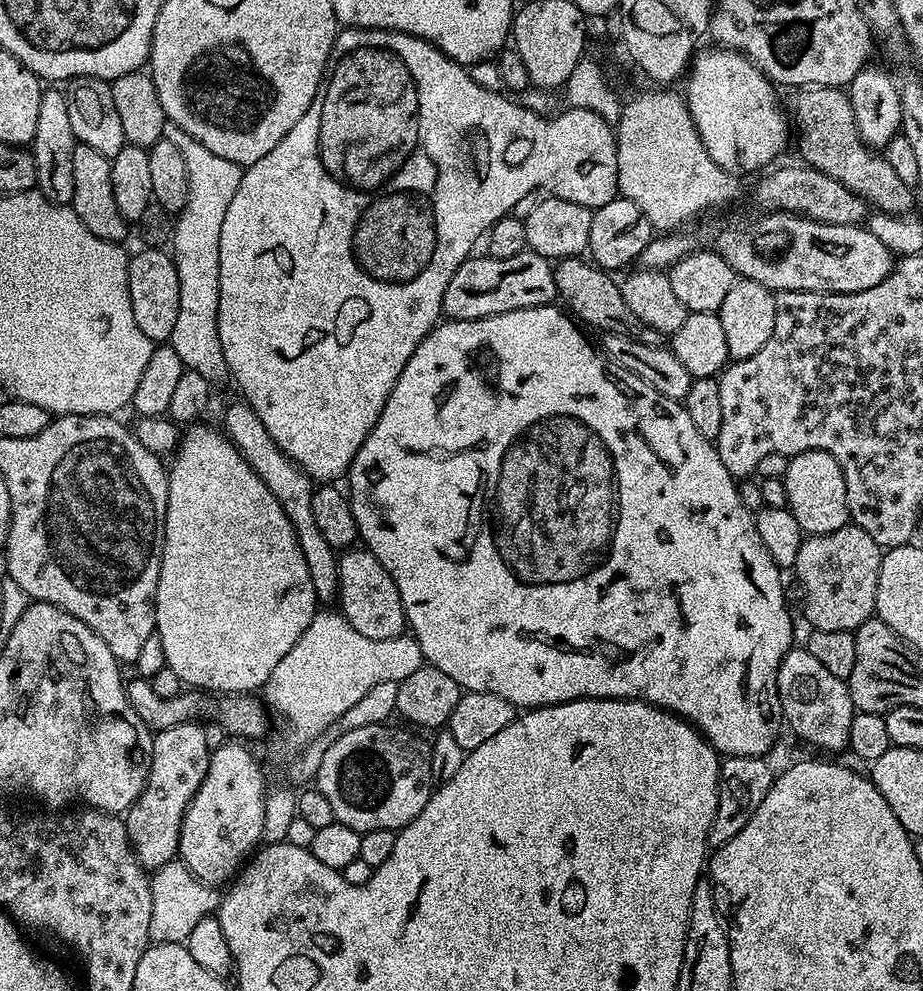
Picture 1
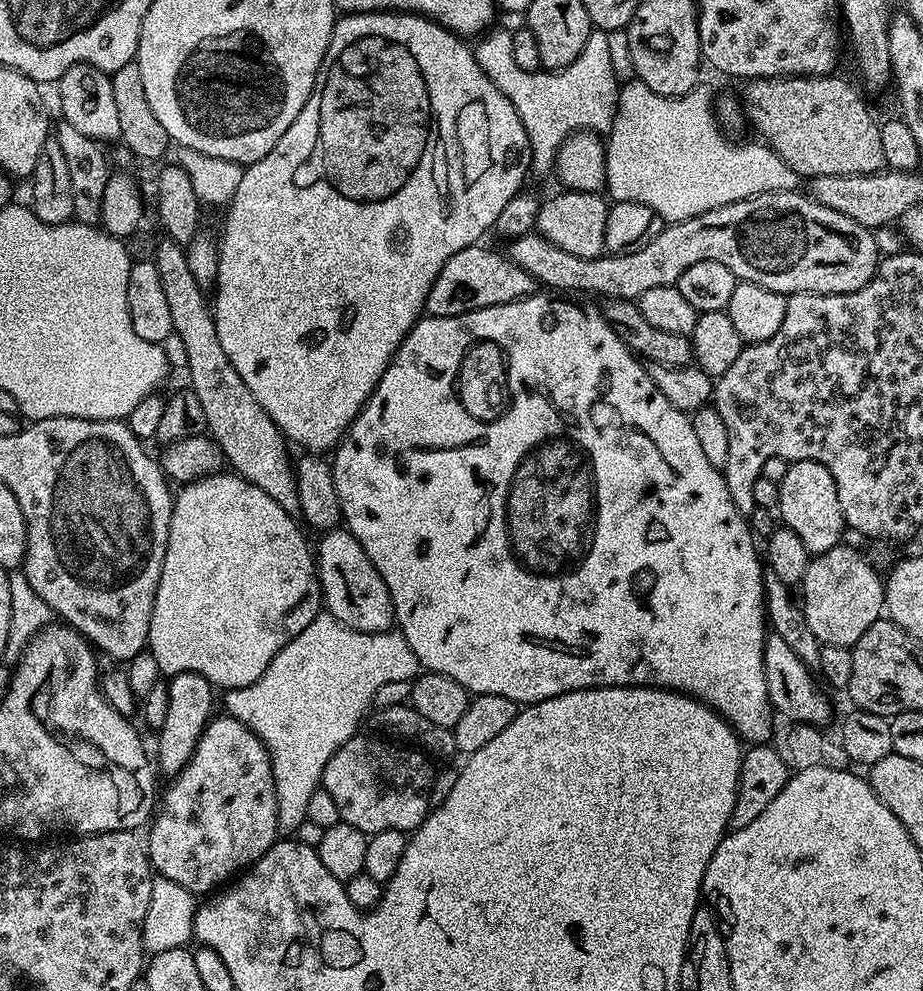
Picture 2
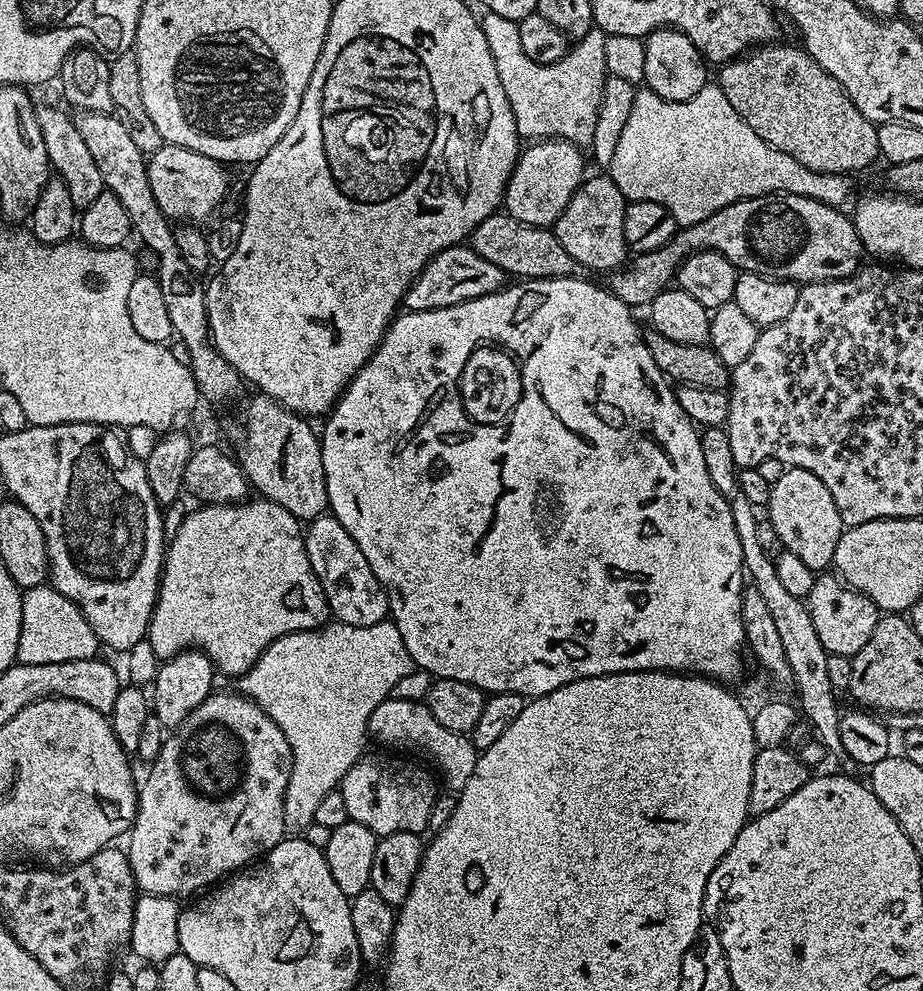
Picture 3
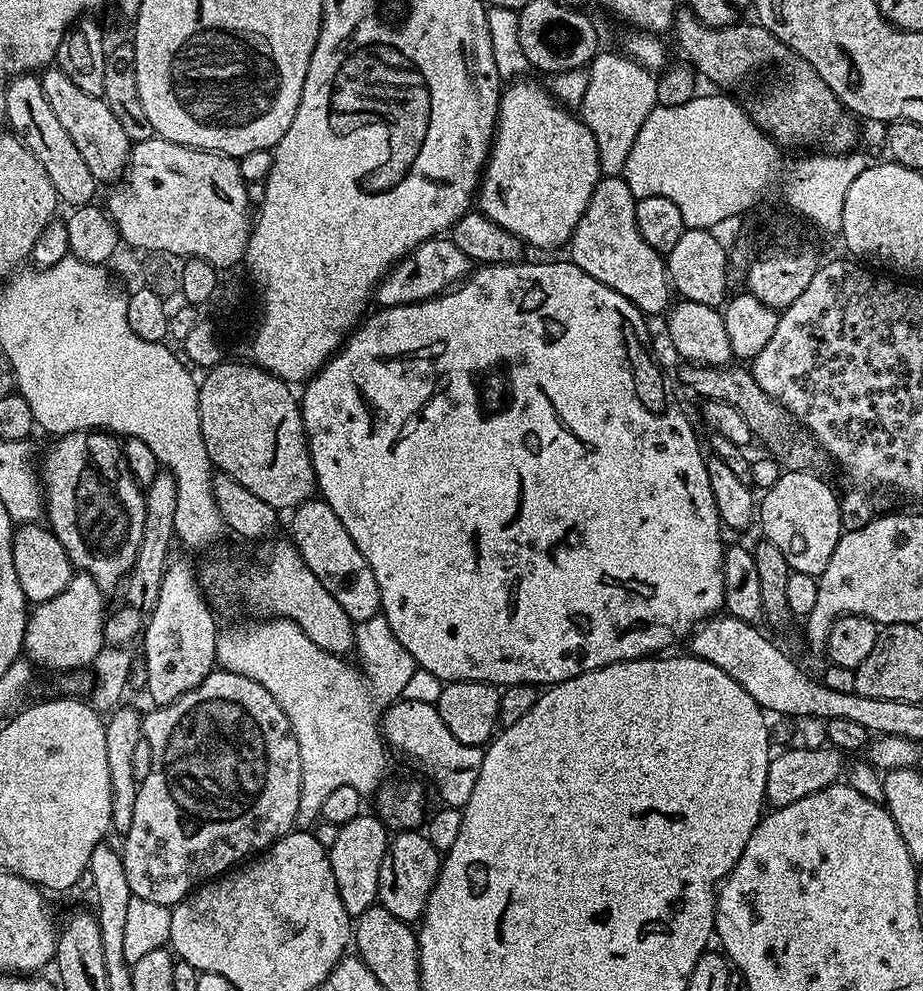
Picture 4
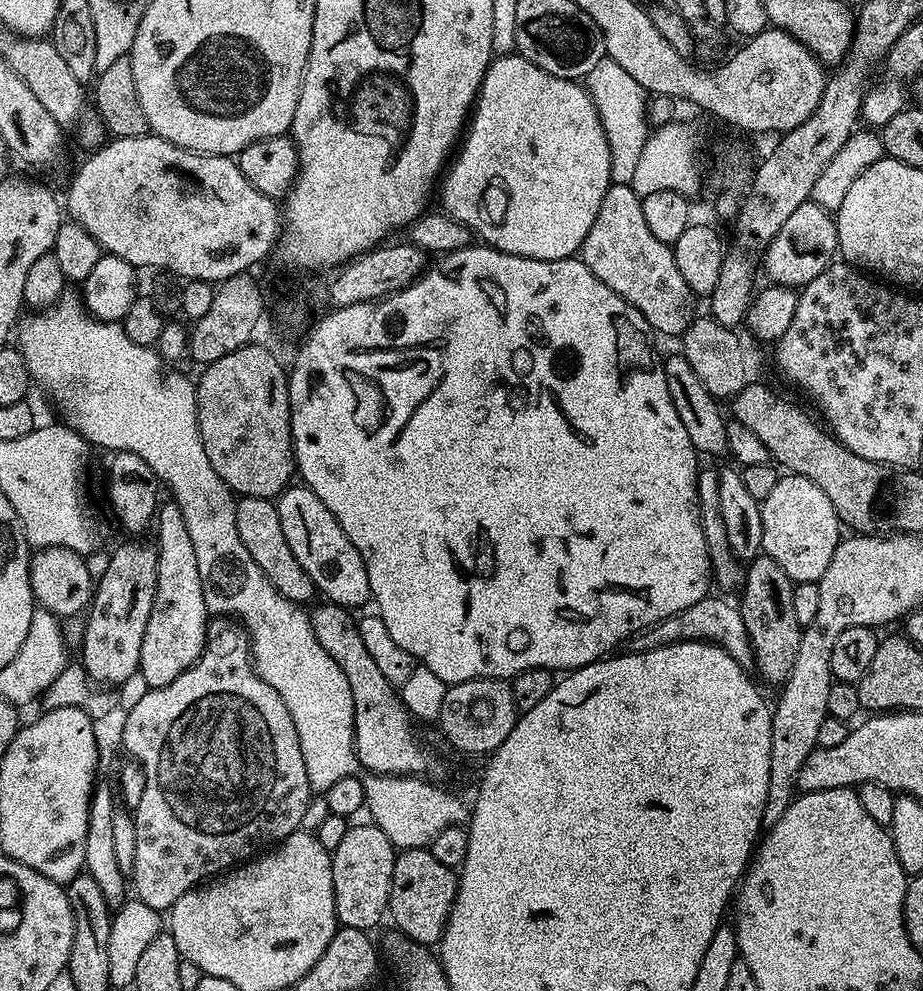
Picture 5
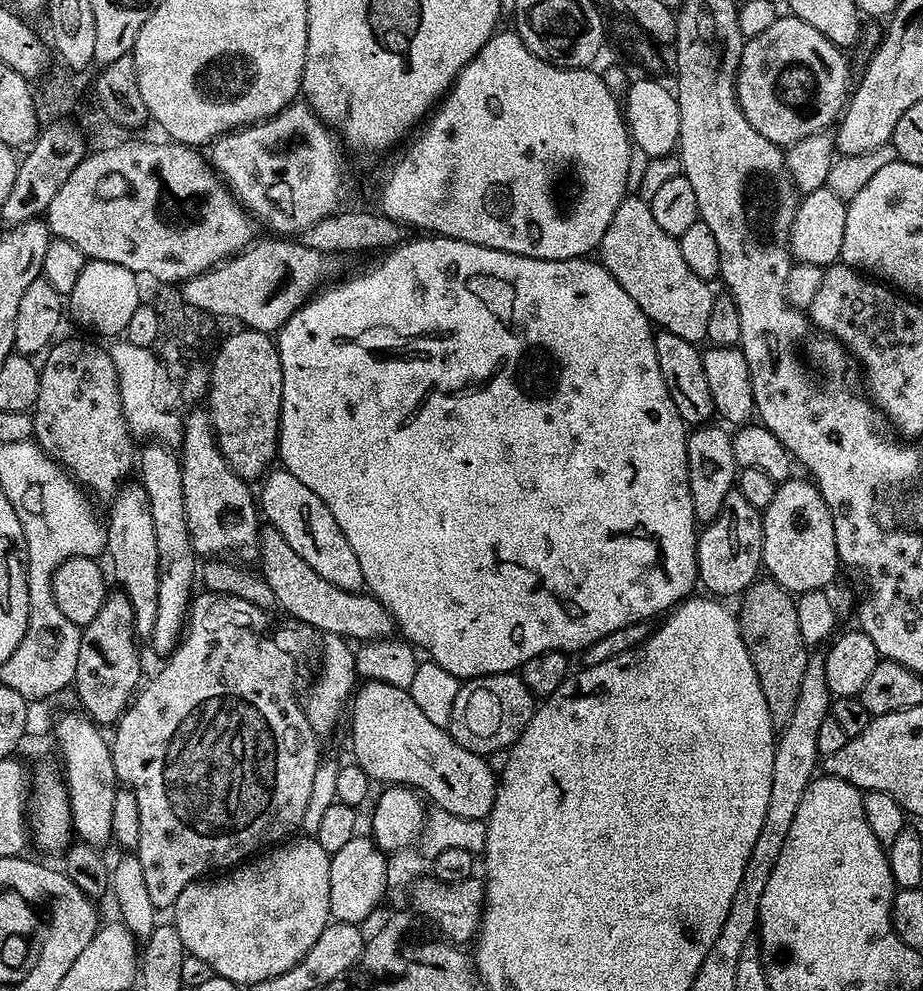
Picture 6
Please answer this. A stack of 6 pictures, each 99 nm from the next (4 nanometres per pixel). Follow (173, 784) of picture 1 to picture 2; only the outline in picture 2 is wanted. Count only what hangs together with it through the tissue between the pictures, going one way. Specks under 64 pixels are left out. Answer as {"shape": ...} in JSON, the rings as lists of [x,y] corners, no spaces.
{"shape":[[[180,672],[177,676],[171,677],[167,681],[168,697],[170,698],[170,710],[166,710],[166,722],[158,729],[160,736],[156,740],[156,756],[154,752],[154,760],[158,765],[159,771],[165,772],[168,778],[175,777],[177,772],[180,772],[190,762],[190,758],[194,754],[194,750],[200,741],[200,735],[204,733],[205,726],[209,720],[213,719],[214,711],[212,712],[212,692],[214,693],[214,685],[206,678],[202,678],[202,674],[194,674],[193,672]]]}

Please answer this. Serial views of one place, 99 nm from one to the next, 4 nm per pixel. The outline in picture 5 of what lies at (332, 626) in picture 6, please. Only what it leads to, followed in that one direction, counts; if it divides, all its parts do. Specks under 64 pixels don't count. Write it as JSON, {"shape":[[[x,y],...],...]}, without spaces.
{"shape":[[[240,496],[236,501],[236,529],[238,538],[242,538],[242,546],[250,550],[250,558],[258,562],[262,574],[270,578],[270,582],[285,596],[291,604],[307,605],[307,600],[315,601],[318,593],[314,582],[298,566],[298,558],[294,558],[294,550],[290,550],[290,542],[286,542],[286,534],[282,534],[282,521],[278,519],[278,510],[272,500],[263,500],[253,496]]]}

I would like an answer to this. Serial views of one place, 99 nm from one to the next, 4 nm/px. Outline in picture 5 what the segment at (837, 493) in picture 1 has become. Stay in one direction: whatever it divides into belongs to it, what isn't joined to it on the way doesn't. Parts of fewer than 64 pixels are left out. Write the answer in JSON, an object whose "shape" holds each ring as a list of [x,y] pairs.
{"shape":[[[784,474],[774,486],[774,490],[770,490],[770,494],[766,494],[766,498],[760,501],[760,513],[763,555],[774,558],[774,562],[778,562],[778,566],[782,566],[782,570],[786,570],[788,577],[796,584],[819,582],[822,574],[826,574],[826,566],[830,566],[830,558],[834,558],[834,550],[842,539],[842,521],[830,498],[826,498],[826,494],[822,494],[822,490],[810,478]]]}

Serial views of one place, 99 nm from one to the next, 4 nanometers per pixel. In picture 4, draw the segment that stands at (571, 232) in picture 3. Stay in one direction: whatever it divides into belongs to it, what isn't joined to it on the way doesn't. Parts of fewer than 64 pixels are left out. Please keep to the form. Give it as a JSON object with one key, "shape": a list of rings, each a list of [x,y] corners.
{"shape":[[[605,176],[594,186],[594,194],[590,194],[590,202],[578,218],[578,226],[574,230],[570,241],[570,259],[573,264],[578,265],[590,278],[598,278],[602,286],[610,286],[618,294],[622,294],[626,299],[638,309],[639,312],[647,314],[649,317],[667,313],[674,300],[674,289],[668,279],[668,266],[665,257],[654,250],[654,246],[646,243],[646,238],[638,234],[638,218],[636,217],[635,194],[630,190],[630,186],[621,176]]]}

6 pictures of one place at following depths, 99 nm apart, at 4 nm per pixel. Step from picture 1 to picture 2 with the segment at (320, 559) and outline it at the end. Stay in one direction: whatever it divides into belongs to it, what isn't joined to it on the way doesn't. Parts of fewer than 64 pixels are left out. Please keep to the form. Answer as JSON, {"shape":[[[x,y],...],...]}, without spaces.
{"shape":[[[161,239],[156,246],[154,263],[158,266],[162,290],[170,305],[173,333],[182,338],[186,346],[187,383],[194,394],[198,394],[202,414],[206,414],[207,435],[216,441],[235,475],[258,485],[263,492],[270,494],[270,498],[274,498],[274,502],[278,502],[278,506],[282,506],[282,510],[299,513],[294,460],[288,457],[286,437],[270,414],[258,406],[258,398],[250,394],[250,386],[242,382],[238,370],[234,370],[230,358],[226,358],[226,350],[222,350],[222,342],[218,342],[216,317],[209,297],[208,300],[204,297],[205,289],[190,271],[187,251],[173,240]]]}

